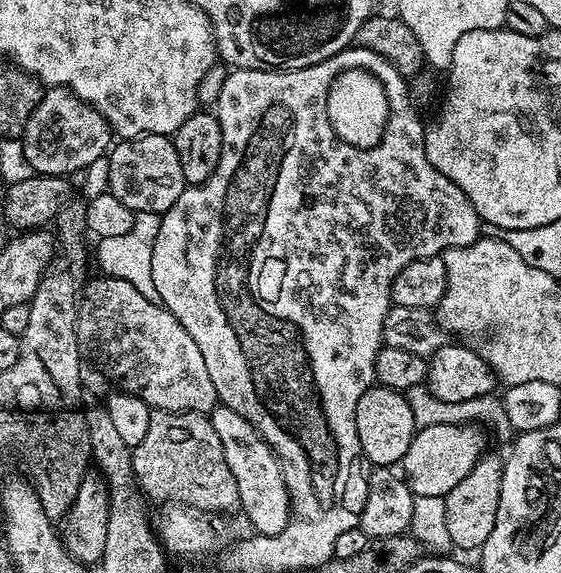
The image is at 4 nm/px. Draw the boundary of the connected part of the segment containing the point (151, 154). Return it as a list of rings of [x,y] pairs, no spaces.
[[[144,134],[140,138],[119,141],[109,151],[105,166],[106,182],[110,185],[107,186],[108,192],[116,196],[120,204],[135,212],[152,212],[159,216],[165,214],[172,204],[176,204],[176,200],[180,200],[188,185],[184,180],[184,171],[180,168],[180,156],[176,156],[173,137],[165,134]]]

